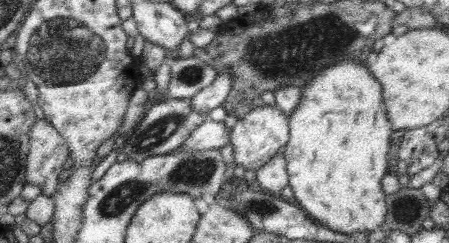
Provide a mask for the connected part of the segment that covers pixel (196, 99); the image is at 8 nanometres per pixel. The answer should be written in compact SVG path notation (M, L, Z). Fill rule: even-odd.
M222 71L206 88L202 88L196 96L190 98L190 105L200 113L210 112L213 108L222 106L230 90L232 90L232 73Z

